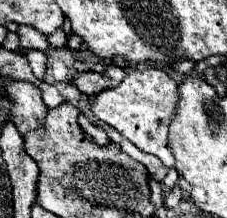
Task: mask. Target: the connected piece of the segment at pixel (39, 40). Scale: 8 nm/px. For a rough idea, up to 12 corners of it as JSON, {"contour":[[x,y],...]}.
{"contour":[[20,25],[20,47],[44,53],[56,49],[44,33]]}

